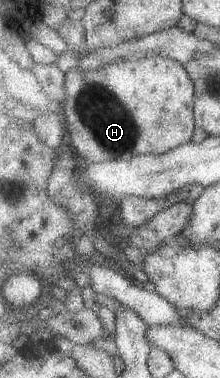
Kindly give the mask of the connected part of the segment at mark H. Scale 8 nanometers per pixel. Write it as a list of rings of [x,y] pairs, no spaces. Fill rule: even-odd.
[[[143,57],[141,60],[117,59],[84,73],[73,67],[66,72],[66,101],[63,111],[68,124],[70,145],[82,160],[106,163],[139,155],[162,155],[193,138],[196,120],[196,86],[183,64],[169,57]]]

